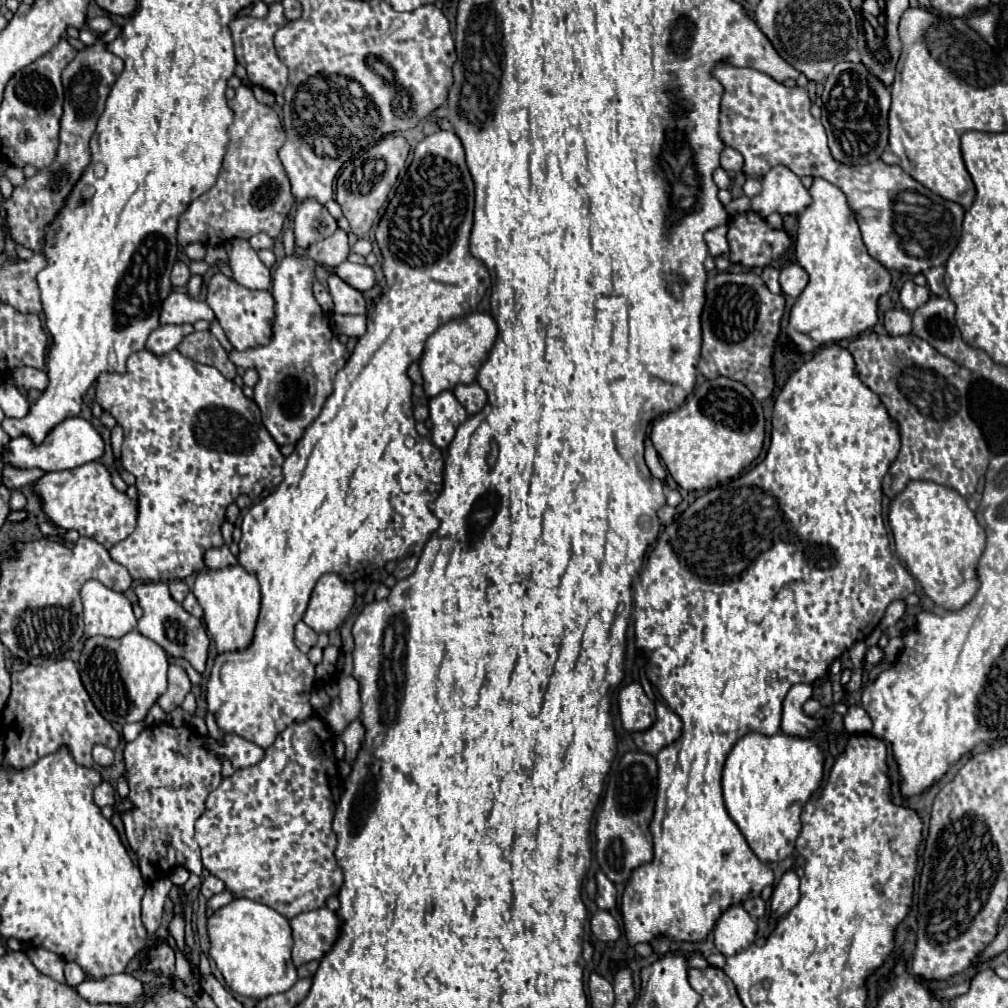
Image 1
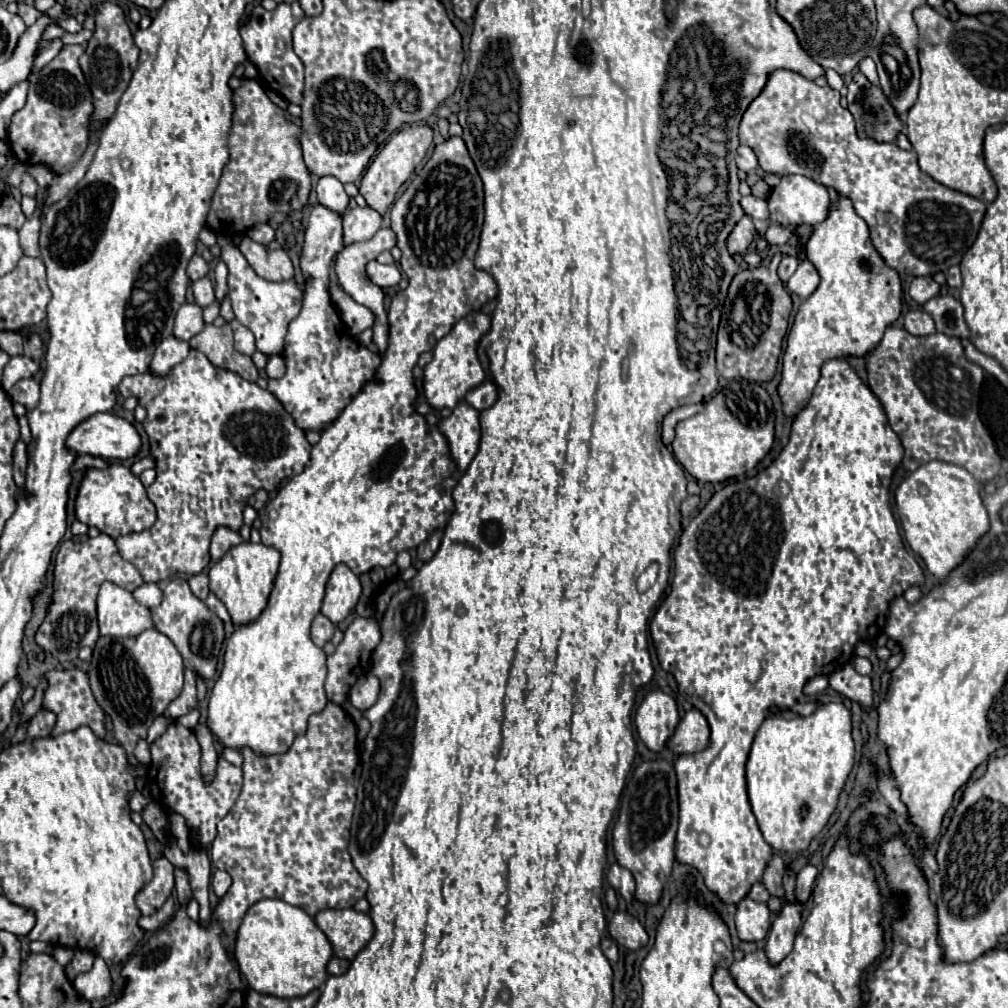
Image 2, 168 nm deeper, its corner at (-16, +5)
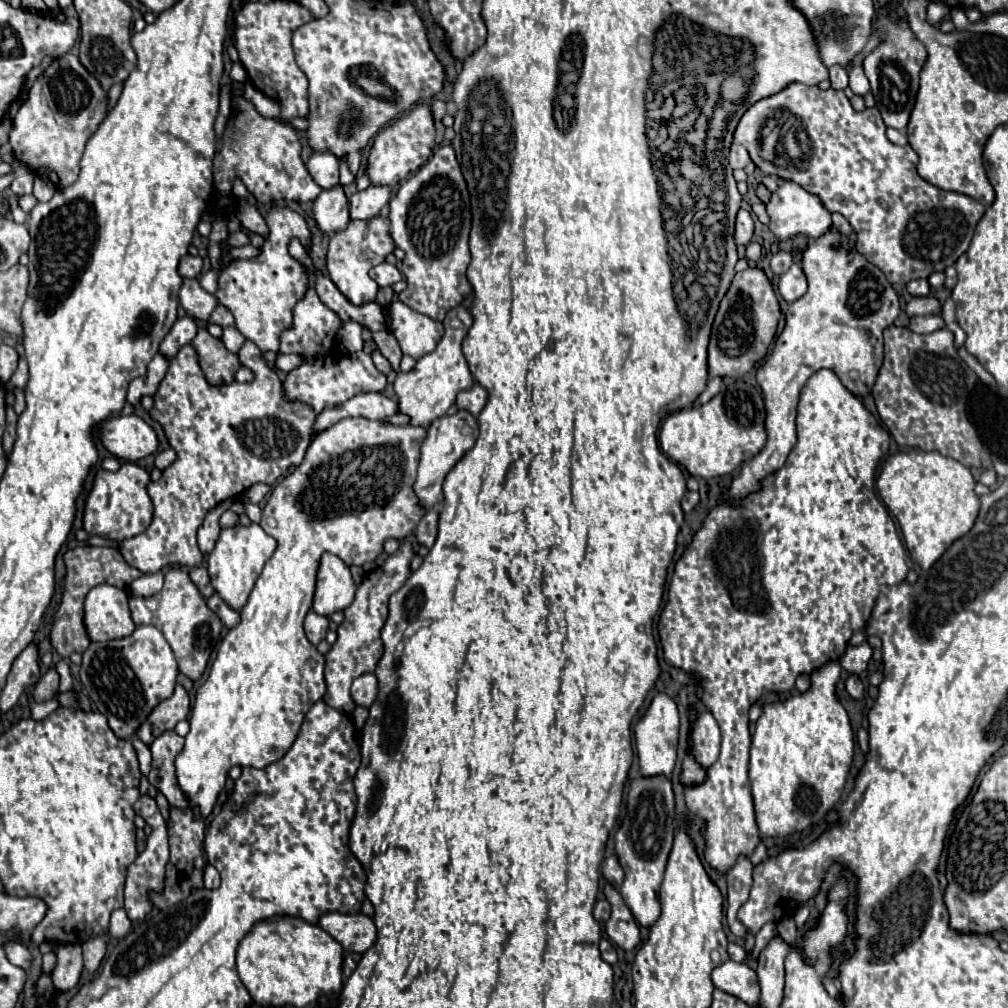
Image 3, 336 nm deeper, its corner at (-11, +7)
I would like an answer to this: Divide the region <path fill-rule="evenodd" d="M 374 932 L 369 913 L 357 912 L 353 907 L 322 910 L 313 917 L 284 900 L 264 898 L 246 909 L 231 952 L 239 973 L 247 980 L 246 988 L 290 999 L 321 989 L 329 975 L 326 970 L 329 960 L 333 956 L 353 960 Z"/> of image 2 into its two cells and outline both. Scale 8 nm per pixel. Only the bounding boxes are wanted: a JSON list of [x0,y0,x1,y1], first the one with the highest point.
[[231,898,333,999],[314,907,375,961]]

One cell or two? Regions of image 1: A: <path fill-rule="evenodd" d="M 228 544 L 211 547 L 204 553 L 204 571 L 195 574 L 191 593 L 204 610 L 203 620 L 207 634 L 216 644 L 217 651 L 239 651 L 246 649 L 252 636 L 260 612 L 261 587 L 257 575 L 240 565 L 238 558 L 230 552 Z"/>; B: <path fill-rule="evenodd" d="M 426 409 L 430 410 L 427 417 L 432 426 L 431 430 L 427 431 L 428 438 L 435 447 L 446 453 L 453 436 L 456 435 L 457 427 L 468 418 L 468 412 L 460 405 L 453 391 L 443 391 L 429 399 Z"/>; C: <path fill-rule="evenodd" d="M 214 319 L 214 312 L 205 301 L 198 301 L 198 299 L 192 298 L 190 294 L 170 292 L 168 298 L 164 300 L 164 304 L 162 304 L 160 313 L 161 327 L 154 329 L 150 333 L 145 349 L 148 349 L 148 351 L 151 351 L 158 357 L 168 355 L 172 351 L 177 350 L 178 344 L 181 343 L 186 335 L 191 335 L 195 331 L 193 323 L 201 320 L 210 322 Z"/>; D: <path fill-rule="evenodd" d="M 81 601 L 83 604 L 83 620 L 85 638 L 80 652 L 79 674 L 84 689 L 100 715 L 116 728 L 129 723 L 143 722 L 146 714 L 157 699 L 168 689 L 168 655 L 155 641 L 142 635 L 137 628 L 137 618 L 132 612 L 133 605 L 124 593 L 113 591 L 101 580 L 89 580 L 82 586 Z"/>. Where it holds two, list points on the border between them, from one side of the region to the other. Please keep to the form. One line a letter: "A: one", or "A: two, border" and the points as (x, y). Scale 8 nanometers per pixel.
A: two, border (239, 562), (221, 568), (207, 568)
B: one
C: two, border (192, 324), (176, 324), (161, 325)
D: two, border (135, 629), (126, 632), (118, 638), (100, 634), (85, 638)

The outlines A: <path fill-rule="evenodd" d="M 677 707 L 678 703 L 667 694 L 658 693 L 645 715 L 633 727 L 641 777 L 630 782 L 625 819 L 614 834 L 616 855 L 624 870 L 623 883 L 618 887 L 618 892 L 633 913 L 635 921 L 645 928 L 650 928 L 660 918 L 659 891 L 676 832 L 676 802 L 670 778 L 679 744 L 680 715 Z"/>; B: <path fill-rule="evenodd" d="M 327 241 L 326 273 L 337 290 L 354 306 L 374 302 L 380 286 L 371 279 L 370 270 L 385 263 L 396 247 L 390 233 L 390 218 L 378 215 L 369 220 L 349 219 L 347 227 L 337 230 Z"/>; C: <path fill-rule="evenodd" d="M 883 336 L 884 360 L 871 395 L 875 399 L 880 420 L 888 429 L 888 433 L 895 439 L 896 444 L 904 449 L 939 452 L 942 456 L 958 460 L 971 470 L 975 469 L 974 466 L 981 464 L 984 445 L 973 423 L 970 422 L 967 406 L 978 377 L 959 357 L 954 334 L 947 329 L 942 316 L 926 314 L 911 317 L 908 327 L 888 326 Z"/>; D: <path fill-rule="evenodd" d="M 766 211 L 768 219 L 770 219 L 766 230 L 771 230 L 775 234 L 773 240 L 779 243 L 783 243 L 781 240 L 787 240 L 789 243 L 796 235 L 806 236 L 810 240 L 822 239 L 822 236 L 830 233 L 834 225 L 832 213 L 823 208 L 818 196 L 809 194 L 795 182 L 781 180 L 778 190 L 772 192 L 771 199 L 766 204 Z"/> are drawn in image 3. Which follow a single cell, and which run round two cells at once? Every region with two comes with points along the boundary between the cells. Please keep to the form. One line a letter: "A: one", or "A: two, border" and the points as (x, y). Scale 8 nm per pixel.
A: two, border (641, 777), (662, 774), (669, 779)
B: one
C: two, border (907, 327), (917, 333), (930, 333), (941, 327), (946, 327)
D: one

